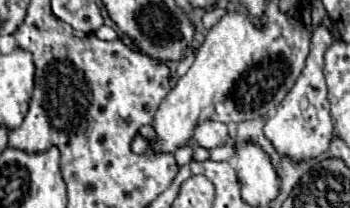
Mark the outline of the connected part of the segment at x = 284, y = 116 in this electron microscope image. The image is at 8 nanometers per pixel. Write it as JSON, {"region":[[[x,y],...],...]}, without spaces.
{"region":[[[320,23],[314,33],[312,33],[312,45],[310,45],[310,55],[306,59],[306,67],[300,73],[296,85],[292,91],[286,95],[286,99],[280,103],[280,107],[266,117],[264,123],[264,135],[266,139],[274,145],[274,149],[282,157],[290,157],[292,163],[304,163],[310,161],[324,151],[328,151],[330,141],[334,139],[334,123],[330,119],[330,103],[328,103],[328,89],[326,89],[326,79],[322,73],[324,67],[324,53],[332,45],[334,33],[330,27]]]}

